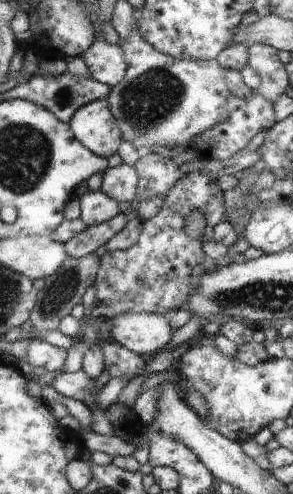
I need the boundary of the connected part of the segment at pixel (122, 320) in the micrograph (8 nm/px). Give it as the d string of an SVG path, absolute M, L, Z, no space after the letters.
M155 313L118 314L110 320L114 340L147 359L170 342L173 331L165 316Z

